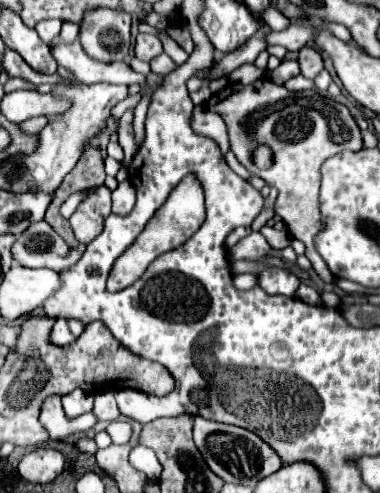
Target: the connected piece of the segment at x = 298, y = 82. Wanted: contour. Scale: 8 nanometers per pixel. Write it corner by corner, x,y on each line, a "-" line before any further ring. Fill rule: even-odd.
302,74
296,75
296,77
292,77
292,79
288,80
284,86
293,93
298,91
302,91
302,89
314,89
314,82
310,79
304,79

